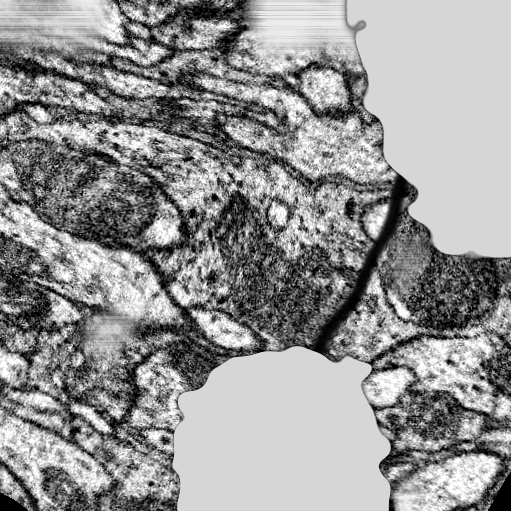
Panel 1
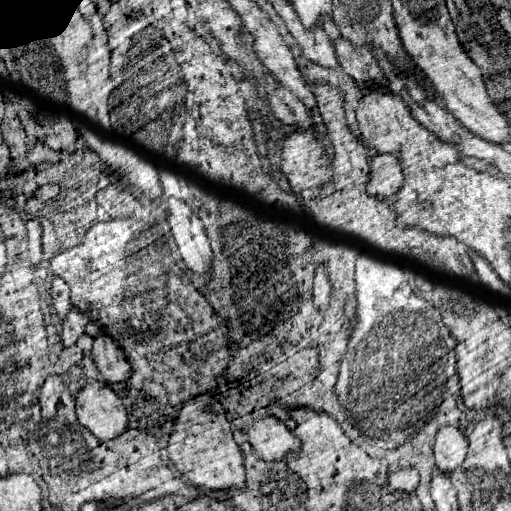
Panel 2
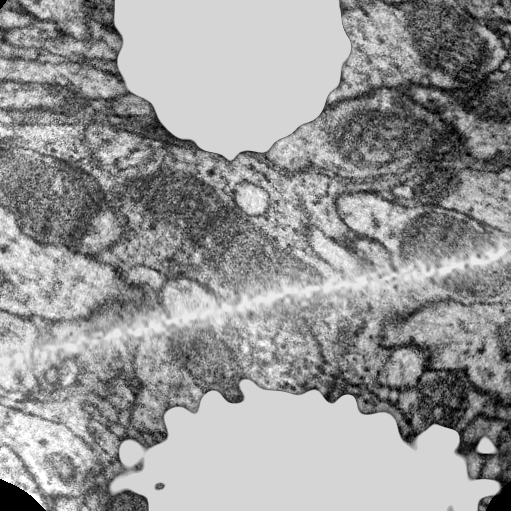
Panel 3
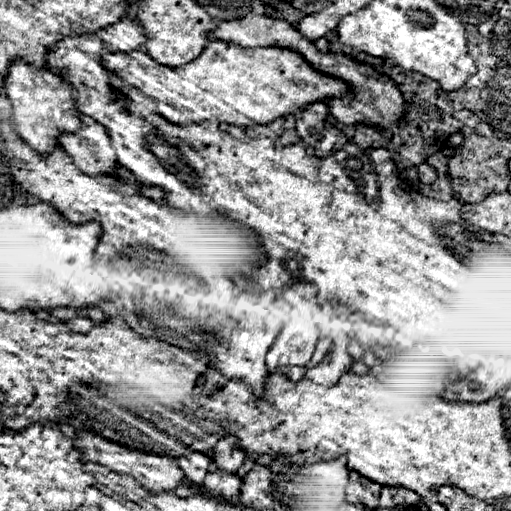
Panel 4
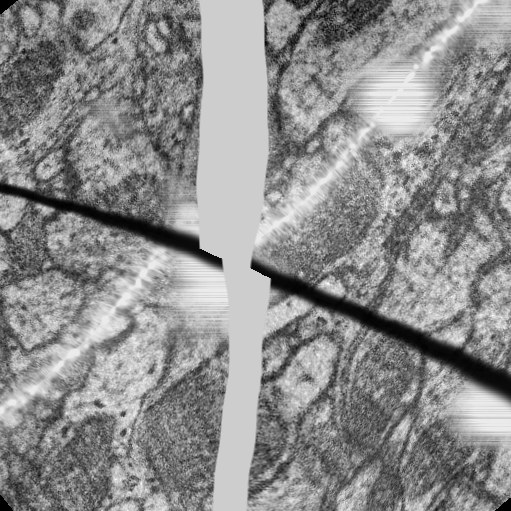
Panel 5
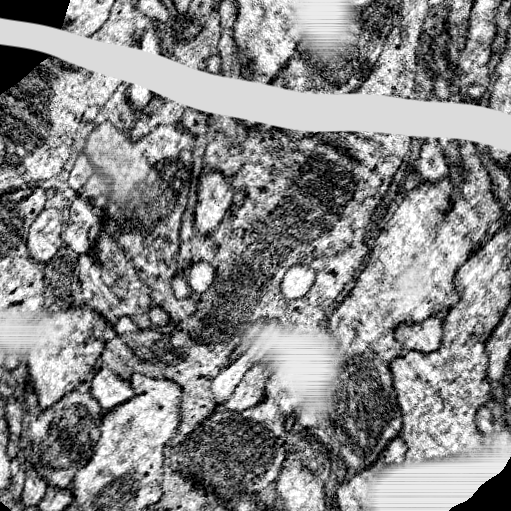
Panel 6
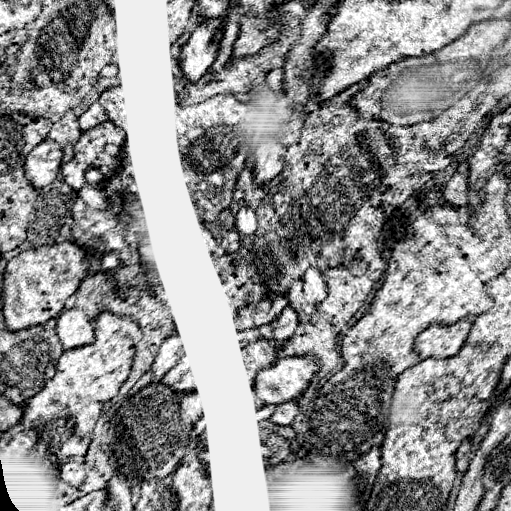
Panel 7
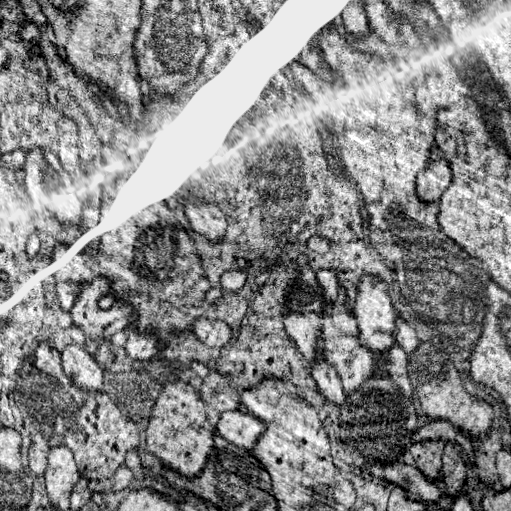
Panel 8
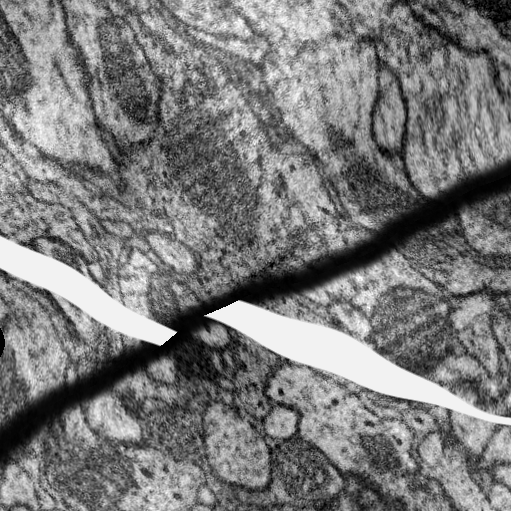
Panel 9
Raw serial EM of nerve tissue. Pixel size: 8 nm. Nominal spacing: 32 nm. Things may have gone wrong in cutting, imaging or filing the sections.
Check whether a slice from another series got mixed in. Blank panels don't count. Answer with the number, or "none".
4

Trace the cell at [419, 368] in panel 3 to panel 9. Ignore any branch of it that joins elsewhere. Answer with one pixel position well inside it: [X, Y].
[282, 423]

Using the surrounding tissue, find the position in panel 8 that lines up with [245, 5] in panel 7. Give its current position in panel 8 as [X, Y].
[33, 131]

